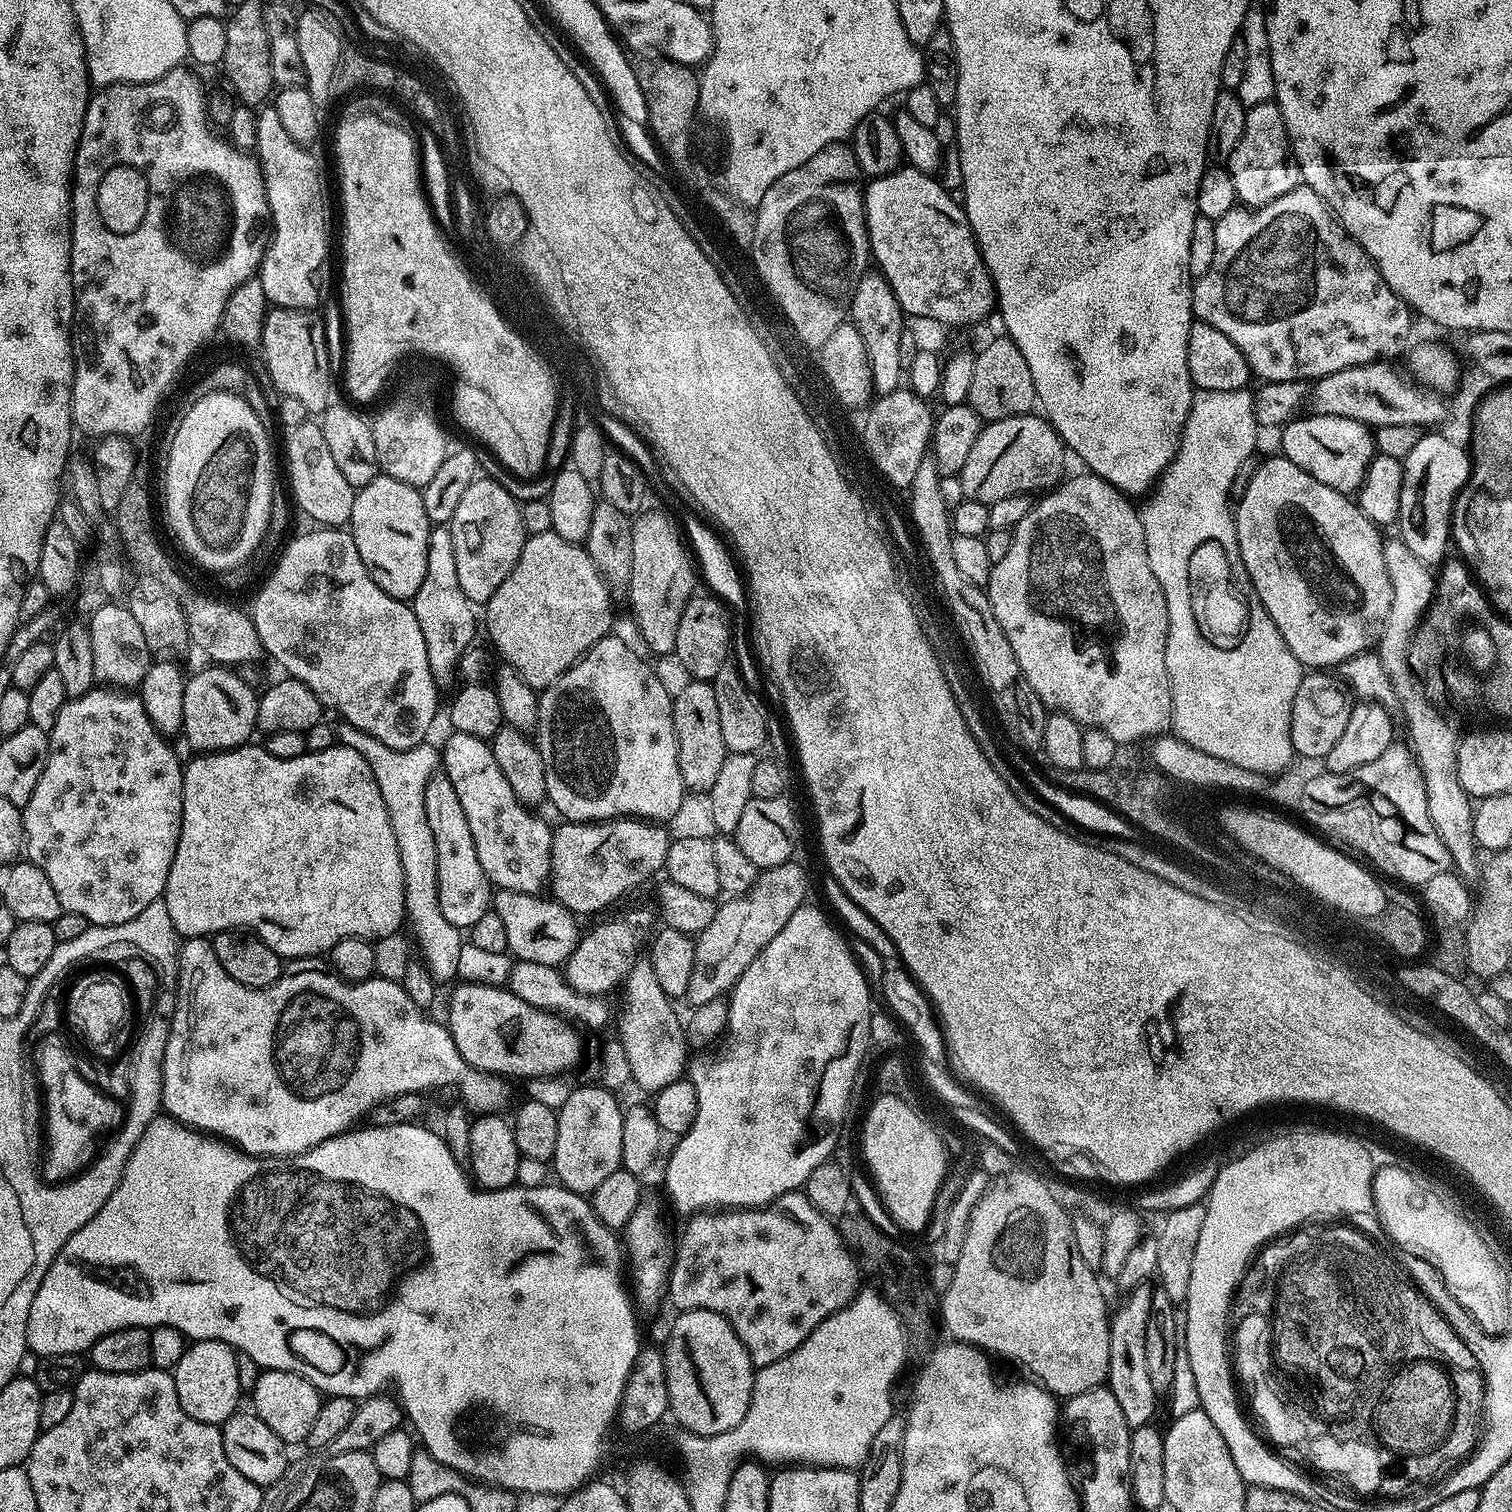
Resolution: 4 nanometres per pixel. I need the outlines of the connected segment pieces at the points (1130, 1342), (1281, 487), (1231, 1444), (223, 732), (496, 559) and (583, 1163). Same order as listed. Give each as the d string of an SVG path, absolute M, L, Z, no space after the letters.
M1145 1282L1124 1296L1124 1305L1110 1316L1110 1366L1106 1387L1118 1398L1118 1406L1126 1417L1131 1429L1153 1423L1158 1393L1150 1383L1150 1373L1146 1367L1146 1322L1150 1322L1150 1302L1153 1285Z
M1282 454L1257 467L1248 477L1245 496L1234 508L1240 558L1252 579L1252 588L1282 634L1286 646L1305 669L1328 670L1351 656L1369 651L1384 631L1392 591L1386 574L1381 529L1366 518L1355 499L1334 490Z
M1298 1140L1280 1142L1278 1154L1248 1156L1246 1162L1232 1164L1232 1169L1224 1172L1224 1177L1219 1182L1213 1182L1206 1197L1206 1222L1202 1222L1202 1234L1198 1234L1198 1246L1194 1246L1196 1257L1190 1270L1188 1299L1182 1308L1183 1319L1184 1316L1188 1319L1188 1337L1185 1340L1183 1337L1182 1351L1190 1358L1190 1370L1198 1386L1199 1411L1206 1413L1210 1422L1214 1422L1218 1434L1222 1434L1222 1442L1226 1442L1226 1450L1230 1450L1230 1458L1234 1458L1234 1466L1238 1466L1238 1474L1244 1479L1245 1485L1254 1488L1273 1488L1307 1497L1309 1495L1307 1478L1294 1465L1287 1464L1280 1456L1275 1456L1280 1454L1273 1451L1263 1439L1260 1441L1256 1437L1255 1430L1248 1425L1248 1420L1244 1417L1239 1402L1236 1401L1237 1381L1234 1379L1234 1364L1230 1359L1230 1313L1233 1311L1234 1297L1237 1295L1244 1273L1248 1271L1248 1265L1265 1244L1309 1222L1343 1222L1365 1234L1372 1234L1375 1228L1377 1231L1376 1203L1372 1197L1374 1172L1328 1172L1328 1162L1332 1158L1340 1158L1346 1152L1343 1142L1306 1140L1304 1146L1308 1154L1308 1164L1296 1164L1296 1156L1300 1156Z
M211 666L204 668L197 676L189 675L184 686L184 726L182 729L183 739L188 739L188 744L200 754L214 752L226 752L229 748L239 748L253 739L252 732L257 731L256 726L256 702L258 699L257 689L252 689L238 671L228 666Z
M477 478L458 501L458 510L454 510L450 521L450 531L454 566L458 566L458 586L462 594L471 600L475 596L484 596L489 600L506 574L514 570L522 554L526 533L518 500L498 481Z
M604 1086L572 1088L558 1109L558 1146L554 1146L550 1164L554 1176L571 1192L590 1194L610 1174L622 1167L622 1118L624 1108Z

